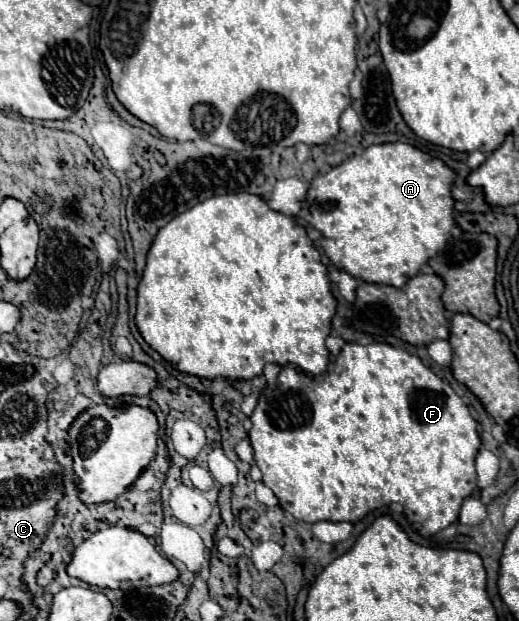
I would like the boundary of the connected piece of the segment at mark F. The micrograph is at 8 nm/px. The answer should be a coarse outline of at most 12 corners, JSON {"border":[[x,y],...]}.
{"border":[[388,343],[282,367],[250,443],[304,523],[476,489],[478,423]]}

